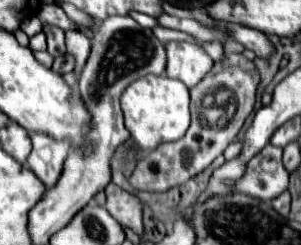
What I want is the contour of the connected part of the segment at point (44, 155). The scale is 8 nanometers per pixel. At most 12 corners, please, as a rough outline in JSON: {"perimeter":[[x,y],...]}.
{"perimeter":[[30,135],[26,165],[50,189],[60,177],[68,143]]}

